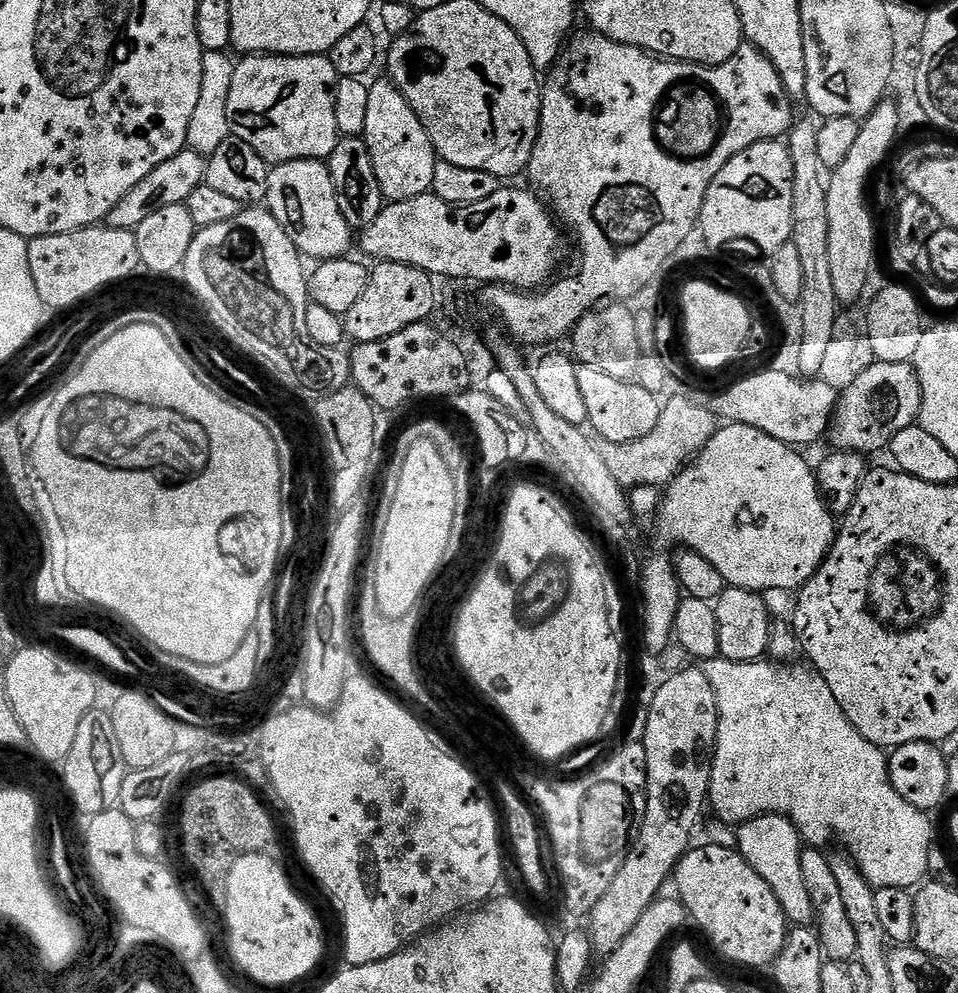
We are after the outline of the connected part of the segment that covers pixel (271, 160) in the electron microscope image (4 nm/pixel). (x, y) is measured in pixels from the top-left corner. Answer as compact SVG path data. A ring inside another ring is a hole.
M248 54L235 61L226 114L231 135L242 138L270 166L291 160L327 161L338 139L334 122L336 71L327 55Z

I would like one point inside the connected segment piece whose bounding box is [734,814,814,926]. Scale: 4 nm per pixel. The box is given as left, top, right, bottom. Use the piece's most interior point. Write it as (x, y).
(771, 846)

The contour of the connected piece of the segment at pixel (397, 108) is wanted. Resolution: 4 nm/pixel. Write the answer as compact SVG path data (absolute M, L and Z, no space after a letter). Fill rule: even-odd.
M381 78L376 85L373 83L368 93L370 103L366 105L366 130L362 139L370 150L374 178L378 178L385 201L409 200L431 192L438 157L418 114L414 114L410 102L406 102L404 95L387 78Z

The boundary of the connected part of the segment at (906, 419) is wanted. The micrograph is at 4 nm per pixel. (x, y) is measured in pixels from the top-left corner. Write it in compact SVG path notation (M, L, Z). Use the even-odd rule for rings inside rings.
M877 362L868 370L853 375L849 380L848 389L839 393L836 413L832 415L830 441L832 440L833 449L861 454L880 452L883 448L885 451L899 432L917 423L921 408L921 388L915 368L910 362Z

